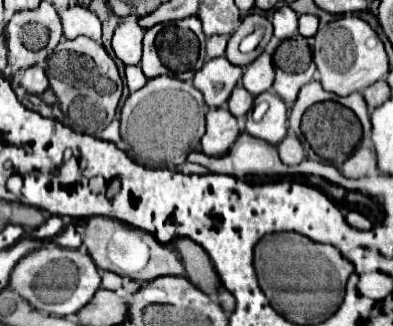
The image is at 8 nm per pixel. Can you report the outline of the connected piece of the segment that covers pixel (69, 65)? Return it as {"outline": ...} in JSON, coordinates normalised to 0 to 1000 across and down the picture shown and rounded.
{"outline":[[[196,113],[186,126],[160,120],[125,169],[115,218],[130,273],[150,304],[155,340],[176,365],[181,396],[221,414],[247,414],[262,390],[277,383],[277,371],[288,371],[298,316],[308,304],[313,248],[303,236],[293,187],[272,169],[262,138],[242,132],[226,113]]]}

